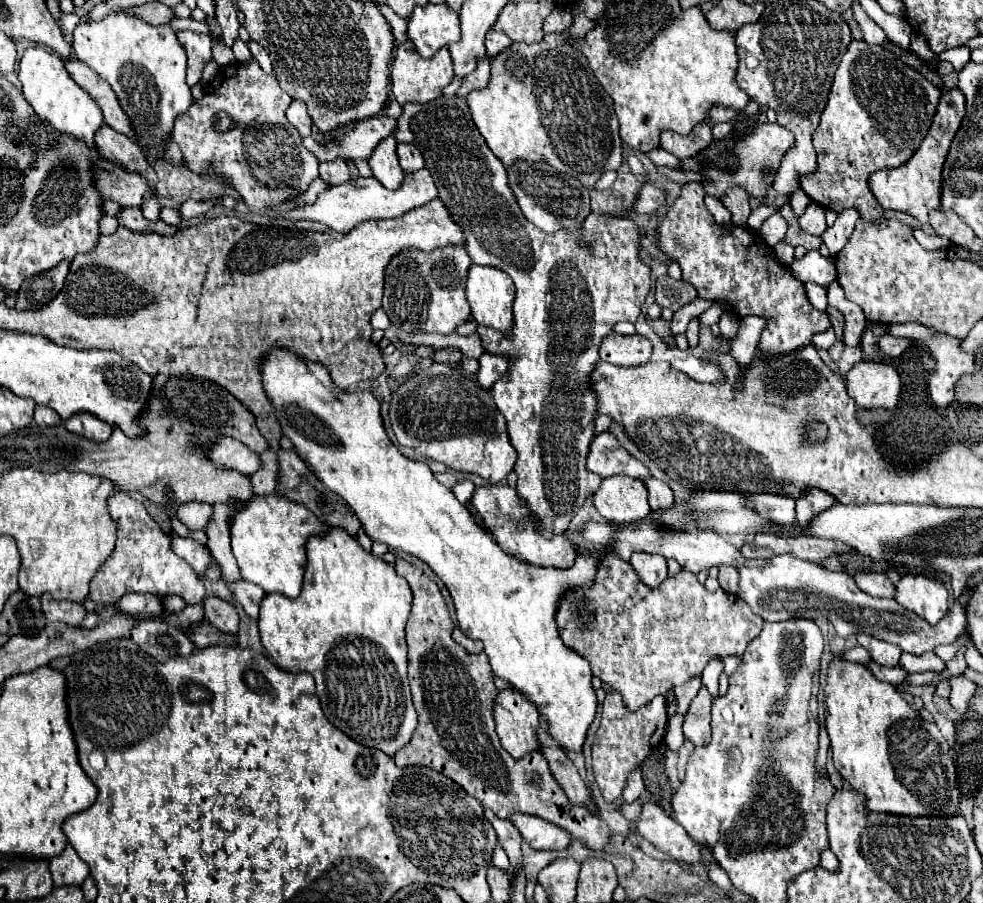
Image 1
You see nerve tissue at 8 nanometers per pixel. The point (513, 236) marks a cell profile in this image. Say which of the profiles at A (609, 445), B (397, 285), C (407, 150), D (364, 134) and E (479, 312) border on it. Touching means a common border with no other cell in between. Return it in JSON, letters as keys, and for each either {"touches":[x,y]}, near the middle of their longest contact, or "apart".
{"A":{"touches":[587,459]},"B":{"touches":[468,254]},"C":{"touches":[416,148]},"D":{"touches":[395,126]},"E":{"touches":[513,297]}}

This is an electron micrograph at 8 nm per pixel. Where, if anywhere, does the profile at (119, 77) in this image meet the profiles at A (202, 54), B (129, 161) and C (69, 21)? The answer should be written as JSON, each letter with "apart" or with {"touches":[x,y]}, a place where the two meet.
{"A":{"touches":[186,59]},"B":{"touches":[145,155]},"C":{"touches":[77,25]}}

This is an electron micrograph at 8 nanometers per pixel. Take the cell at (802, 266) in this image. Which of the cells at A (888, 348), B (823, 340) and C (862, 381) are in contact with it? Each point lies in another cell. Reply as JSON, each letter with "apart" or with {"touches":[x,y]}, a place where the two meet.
{"A":"apart","B":"apart","C":"apart"}

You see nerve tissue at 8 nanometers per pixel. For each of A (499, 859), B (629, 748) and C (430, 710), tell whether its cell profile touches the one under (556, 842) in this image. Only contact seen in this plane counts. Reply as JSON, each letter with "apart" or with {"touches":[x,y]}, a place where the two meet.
{"A":"apart","B":"apart","C":{"touches":[545,820]}}

